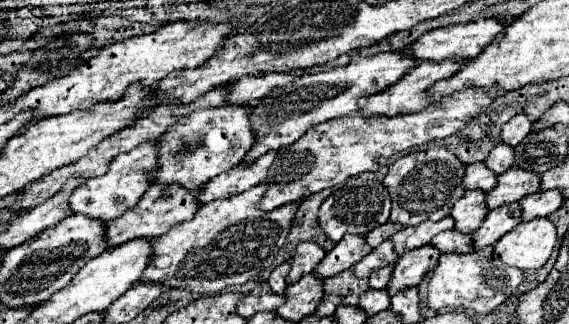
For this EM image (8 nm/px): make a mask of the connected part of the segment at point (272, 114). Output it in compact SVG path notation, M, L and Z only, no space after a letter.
M407 51L379 53L373 57L355 57L345 67L305 73L293 83L273 89L269 97L261 99L261 103L249 115L249 123L255 135L255 145L245 155L243 165L251 165L253 161L257 161L257 157L269 151L279 151L287 145L293 145L311 127L319 123L325 123L337 117L355 115L359 109L357 105L359 99L365 99L371 93L379 93L381 89L387 89L393 81L399 81L407 73L407 69L415 65L417 61L409 57Z

